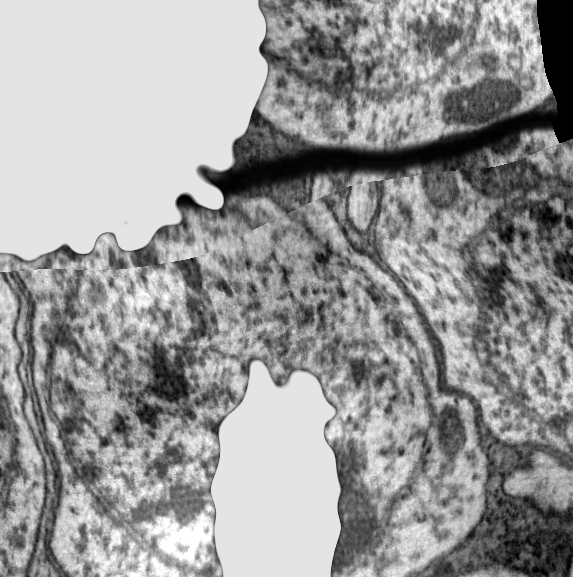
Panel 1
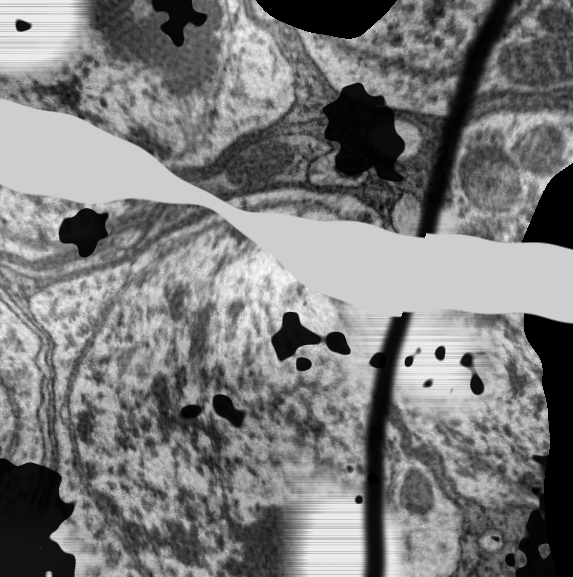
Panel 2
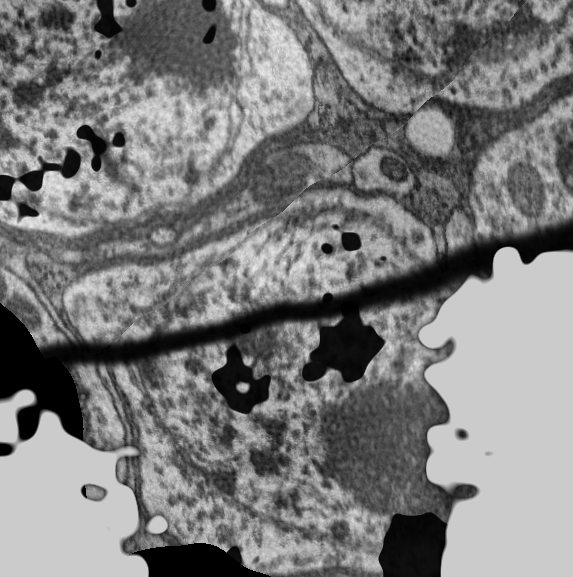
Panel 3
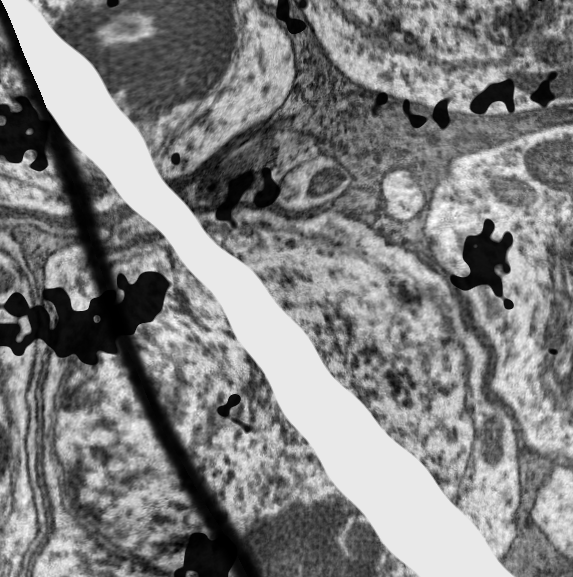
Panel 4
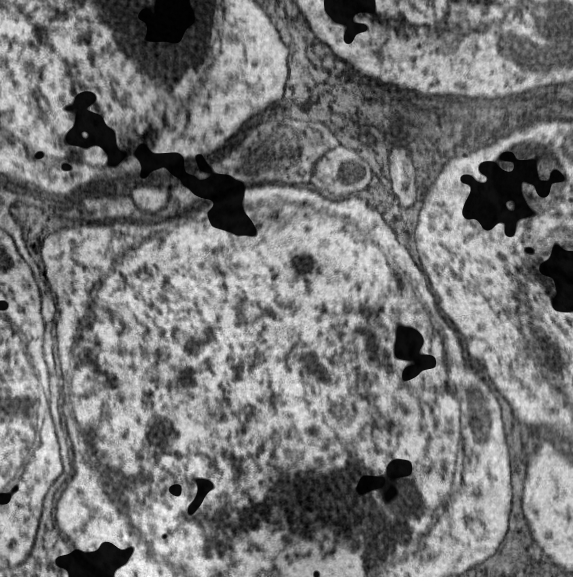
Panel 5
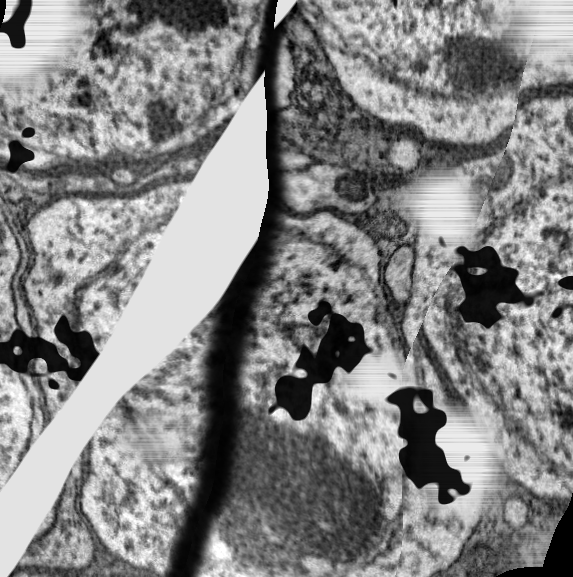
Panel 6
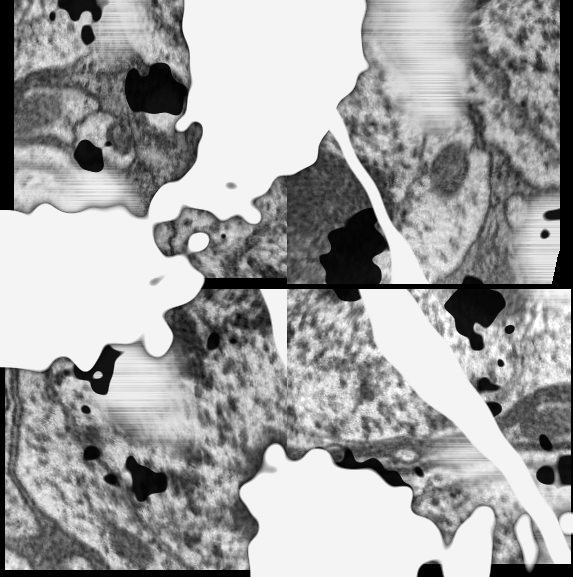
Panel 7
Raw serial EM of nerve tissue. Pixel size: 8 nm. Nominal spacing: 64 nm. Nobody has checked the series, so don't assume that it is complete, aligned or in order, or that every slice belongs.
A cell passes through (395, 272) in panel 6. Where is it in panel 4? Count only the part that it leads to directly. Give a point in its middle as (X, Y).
(406, 198)

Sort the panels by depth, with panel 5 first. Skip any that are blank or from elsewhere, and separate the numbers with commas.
5, 4, 1, 2, 3, 7, 6

